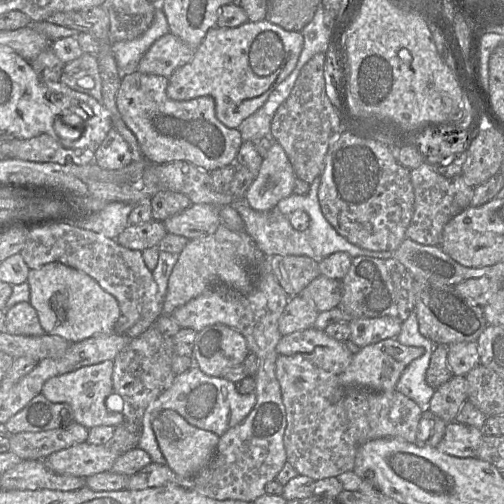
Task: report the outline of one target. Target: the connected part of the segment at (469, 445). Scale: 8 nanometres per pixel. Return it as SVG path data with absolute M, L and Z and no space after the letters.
M447 423L445 435L437 449L450 456L459 458L476 458L484 433L471 425Z

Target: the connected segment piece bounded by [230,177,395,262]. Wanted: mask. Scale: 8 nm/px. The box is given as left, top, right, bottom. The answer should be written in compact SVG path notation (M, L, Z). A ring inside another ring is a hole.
M320 177L314 179L306 195L291 194L280 200L277 206L268 212L253 210L245 200L235 200L232 206L241 216L245 224L245 232L255 241L257 247L266 257L274 255L307 256L317 262L336 252L347 252L352 258L369 256L379 259L395 258L395 251L372 251L350 243L346 238L337 233L322 213L318 199ZM296 211L305 211L310 217L310 225L305 231L297 231L291 225L288 216Z

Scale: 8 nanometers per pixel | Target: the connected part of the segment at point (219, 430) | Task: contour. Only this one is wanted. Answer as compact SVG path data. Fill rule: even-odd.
M194 365L176 376L172 385L149 403L142 421L143 432L138 447L150 455L152 463L167 465L152 428L152 420L158 412L161 410L174 410L192 426L221 436L228 429L240 424L251 412L255 404L255 391L249 394L240 394L235 383L221 376L209 376Z

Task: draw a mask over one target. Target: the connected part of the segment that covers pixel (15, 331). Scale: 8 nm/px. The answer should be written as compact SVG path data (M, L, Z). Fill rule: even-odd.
M20 302L5 310L4 331L13 335L42 336L45 334L37 312L29 302Z

